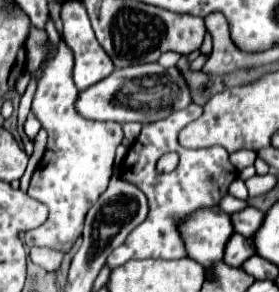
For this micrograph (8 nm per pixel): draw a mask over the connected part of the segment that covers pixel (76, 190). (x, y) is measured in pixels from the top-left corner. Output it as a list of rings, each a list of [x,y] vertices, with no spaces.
[[[60,43],[58,53],[44,67],[38,89],[32,101],[32,113],[48,131],[46,151],[32,175],[28,195],[48,207],[48,219],[24,233],[26,247],[50,247],[68,253],[82,235],[88,209],[106,191],[114,173],[114,151],[122,141],[122,125],[114,121],[90,121],[76,111],[78,89],[72,83],[72,51]]]

